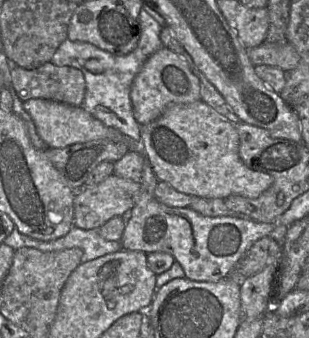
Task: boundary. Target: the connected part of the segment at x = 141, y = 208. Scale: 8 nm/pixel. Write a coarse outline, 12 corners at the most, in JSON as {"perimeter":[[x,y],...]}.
{"perimeter":[[146,160],[121,247],[217,282],[276,223],[157,201]]}

